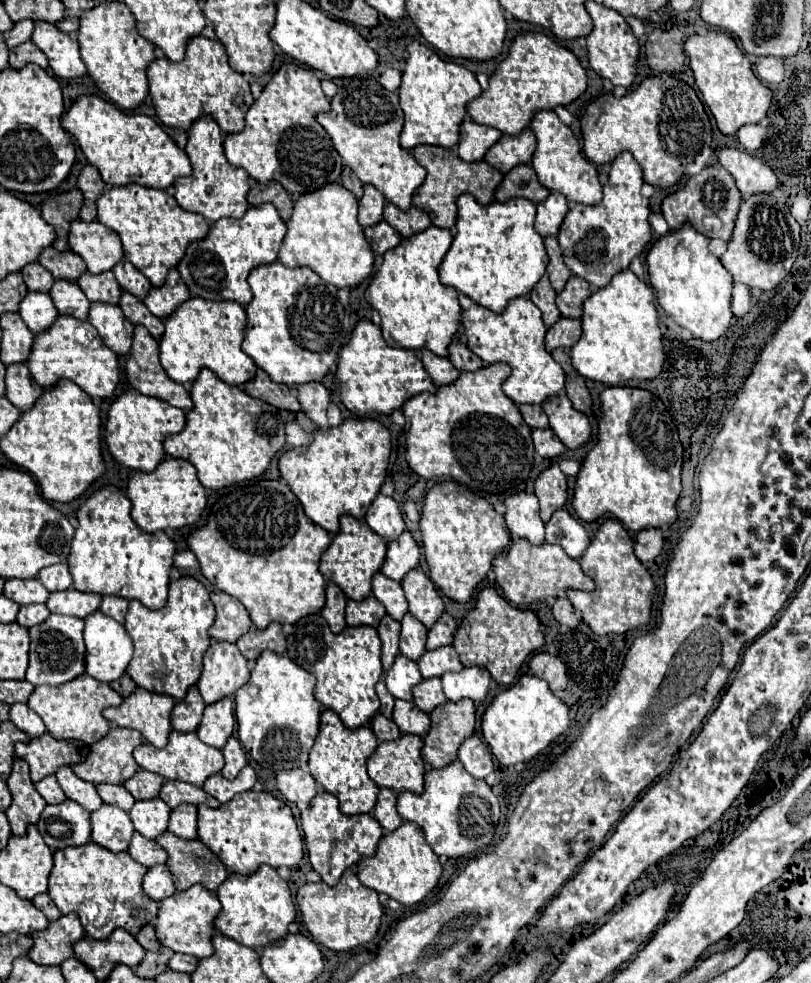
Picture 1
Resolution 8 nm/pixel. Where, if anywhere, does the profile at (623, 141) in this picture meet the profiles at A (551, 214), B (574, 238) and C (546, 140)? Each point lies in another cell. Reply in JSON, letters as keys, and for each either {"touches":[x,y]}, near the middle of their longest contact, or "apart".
{"A":"apart","B":{"touches":[633,158]},"C":{"touches":[587,157]}}

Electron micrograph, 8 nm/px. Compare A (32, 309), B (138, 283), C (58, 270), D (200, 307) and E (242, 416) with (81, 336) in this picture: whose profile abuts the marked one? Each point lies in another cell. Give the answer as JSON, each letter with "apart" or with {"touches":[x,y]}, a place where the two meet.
{"A":{"touches":[49,327]},"B":"apart","C":"apart","D":"apart","E":"apart"}

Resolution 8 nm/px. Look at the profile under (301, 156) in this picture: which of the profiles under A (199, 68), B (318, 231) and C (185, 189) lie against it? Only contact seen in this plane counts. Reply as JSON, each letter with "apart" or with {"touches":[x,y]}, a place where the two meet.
{"A":{"touches":[244,122]},"B":{"touches":[317,189]},"C":{"touches":[229,161]}}

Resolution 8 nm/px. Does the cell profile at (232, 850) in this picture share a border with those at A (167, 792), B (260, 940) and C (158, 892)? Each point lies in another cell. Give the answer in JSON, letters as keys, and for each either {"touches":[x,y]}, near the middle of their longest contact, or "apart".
{"A":{"touches":[209,806]},"B":{"touches":[255,871]},"C":"apart"}

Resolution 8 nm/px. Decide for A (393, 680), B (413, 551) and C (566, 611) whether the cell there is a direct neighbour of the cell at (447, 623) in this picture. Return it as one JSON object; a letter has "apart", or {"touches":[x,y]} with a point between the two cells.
{"A":"apart","B":"apart","C":"apart"}

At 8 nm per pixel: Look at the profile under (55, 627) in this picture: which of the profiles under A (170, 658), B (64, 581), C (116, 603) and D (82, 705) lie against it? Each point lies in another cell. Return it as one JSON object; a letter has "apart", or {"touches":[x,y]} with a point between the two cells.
{"A":"apart","B":"apart","C":"apart","D":{"touches":[60,684]}}

